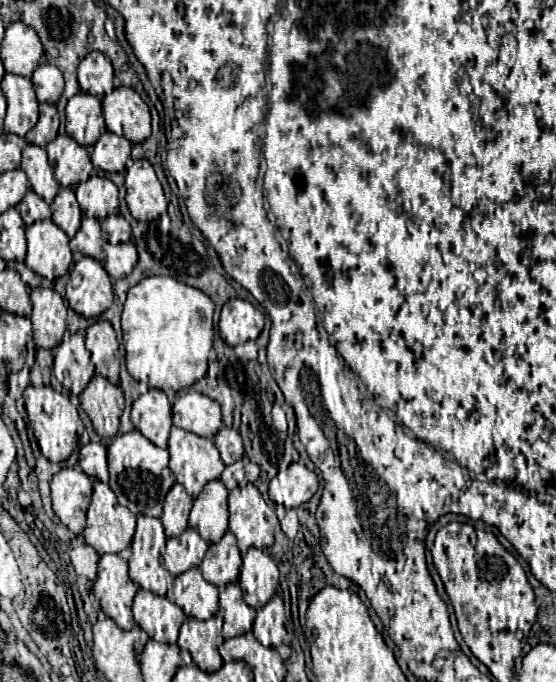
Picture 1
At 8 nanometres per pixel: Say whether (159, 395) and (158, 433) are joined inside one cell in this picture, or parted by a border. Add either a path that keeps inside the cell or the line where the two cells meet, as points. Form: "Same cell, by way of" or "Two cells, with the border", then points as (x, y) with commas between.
Same cell, by way of (162, 416)

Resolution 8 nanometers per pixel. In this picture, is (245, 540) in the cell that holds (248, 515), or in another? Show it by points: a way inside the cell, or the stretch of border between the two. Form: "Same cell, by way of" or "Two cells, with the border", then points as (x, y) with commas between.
Same cell, by way of (245, 528)

